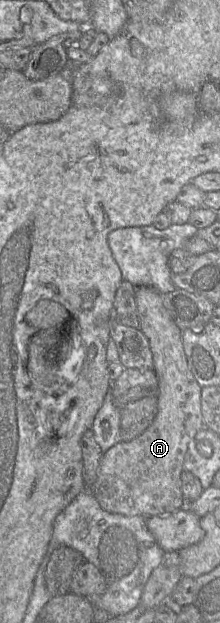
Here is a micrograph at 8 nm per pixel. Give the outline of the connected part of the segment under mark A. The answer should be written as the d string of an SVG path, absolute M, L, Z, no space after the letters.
M151 287L135 288L140 329L149 341L158 378L158 412L153 422L138 437L118 442L103 453L96 481L88 489L105 511L125 516L152 517L184 508L181 473L189 443L204 427L202 387L189 369L181 329L164 306L164 294Z

